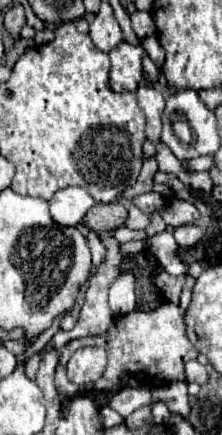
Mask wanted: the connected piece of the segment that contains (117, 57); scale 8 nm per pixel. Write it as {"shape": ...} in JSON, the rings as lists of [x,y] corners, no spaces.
{"shape":[[[126,41],[110,51],[112,91],[136,91],[142,81],[142,55],[144,49],[140,45],[130,45]]]}

